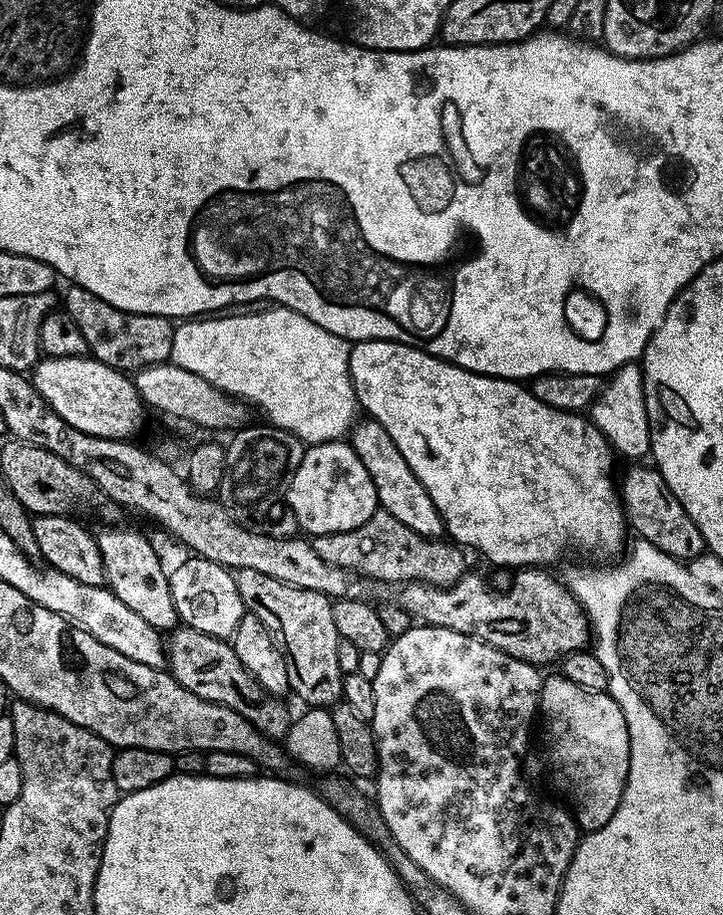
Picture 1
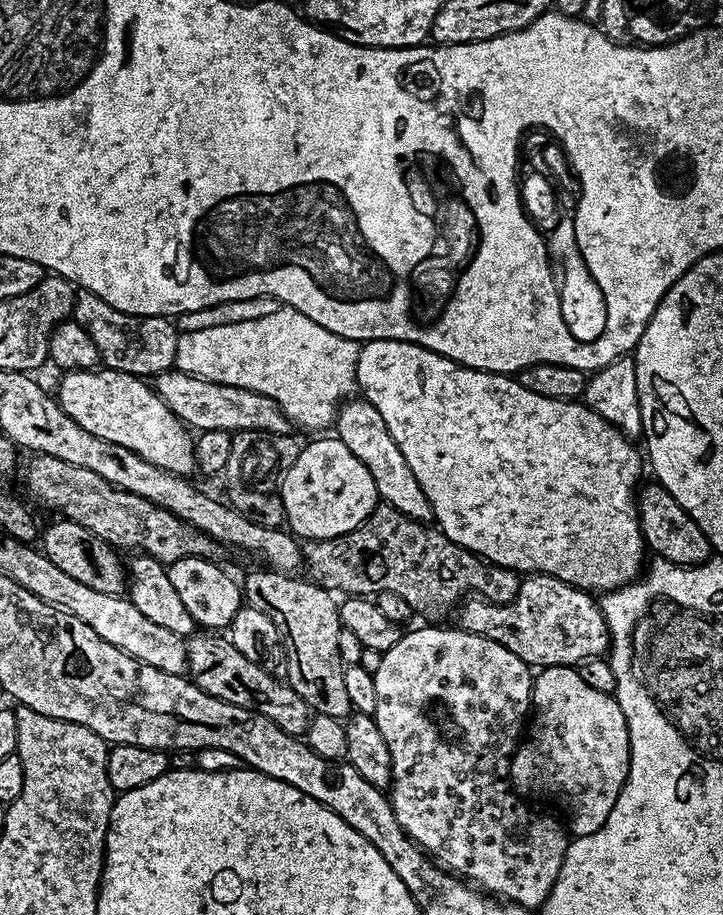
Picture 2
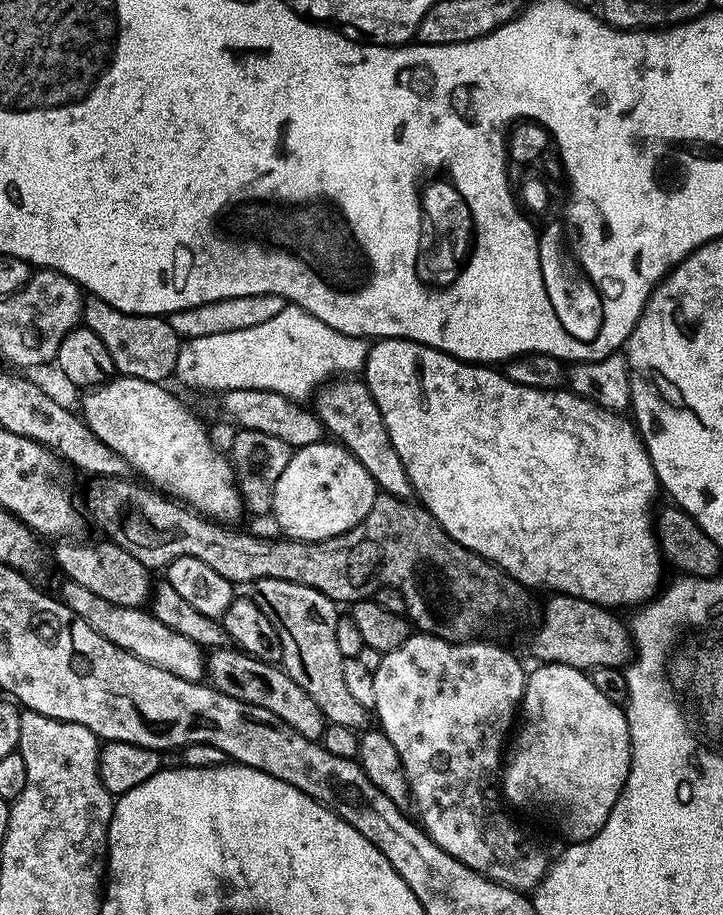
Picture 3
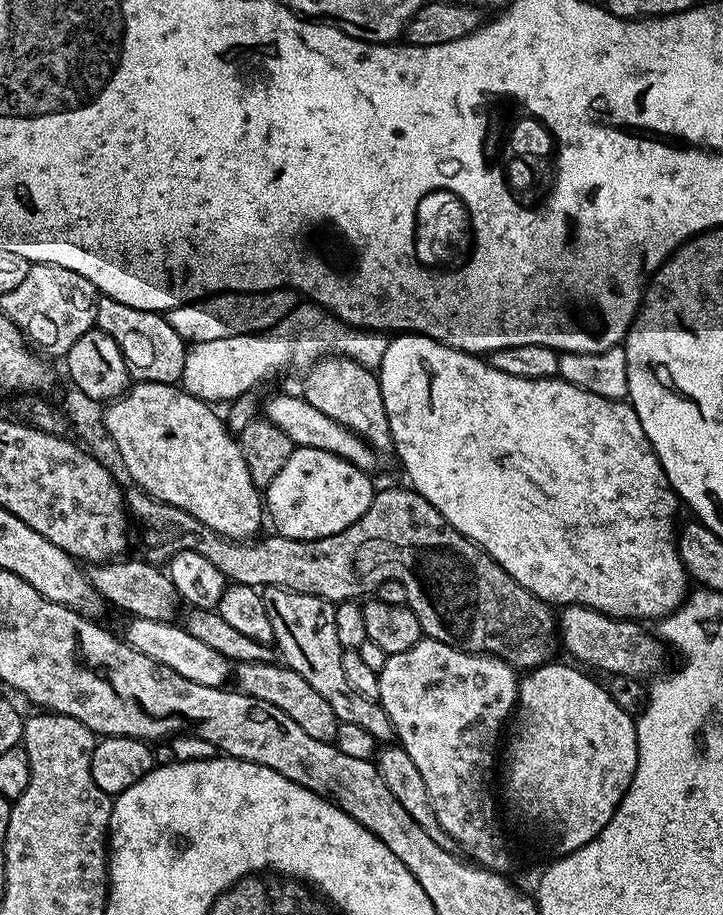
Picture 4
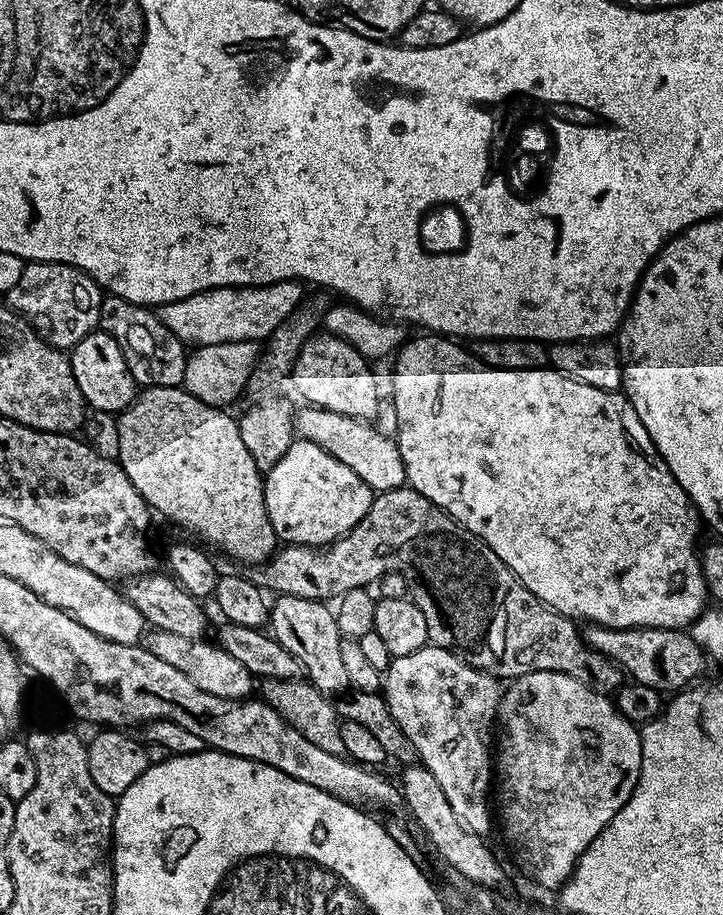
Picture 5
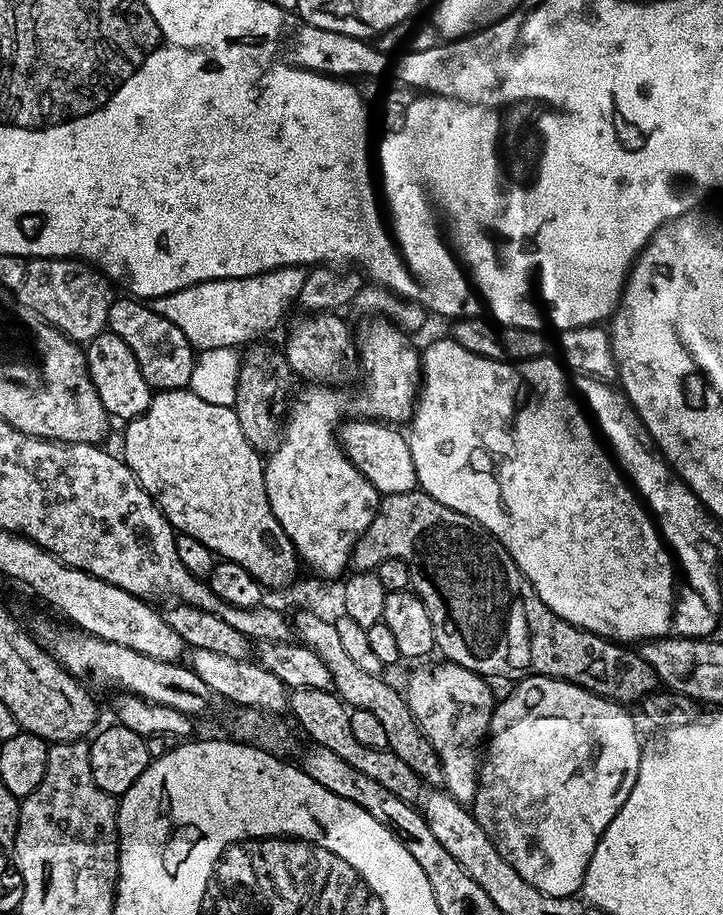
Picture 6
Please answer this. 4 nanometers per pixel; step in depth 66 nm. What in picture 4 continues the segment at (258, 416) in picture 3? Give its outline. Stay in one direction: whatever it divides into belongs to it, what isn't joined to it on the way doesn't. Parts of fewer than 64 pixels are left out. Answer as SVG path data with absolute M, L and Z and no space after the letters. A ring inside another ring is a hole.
M303 395L272 396L264 404L263 415L274 426L278 426L278 430L282 430L282 434L286 434L286 438L290 438L293 446L326 450L331 456L337 456L358 466L363 472L375 473L378 453L358 434L354 434L346 426L334 422L334 418L322 414L322 410L310 406L310 402L306 402Z

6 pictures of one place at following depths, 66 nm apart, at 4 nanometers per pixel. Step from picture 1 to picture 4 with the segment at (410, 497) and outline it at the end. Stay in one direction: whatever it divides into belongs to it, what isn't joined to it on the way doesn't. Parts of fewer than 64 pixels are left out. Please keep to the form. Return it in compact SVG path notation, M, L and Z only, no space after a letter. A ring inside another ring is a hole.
M331 355L316 361L303 376L302 395L306 402L310 402L310 406L322 410L322 414L334 418L334 422L358 434L378 454L393 451L390 422L386 418L382 402L380 381L373 369L364 368L357 360L351 360L348 356Z

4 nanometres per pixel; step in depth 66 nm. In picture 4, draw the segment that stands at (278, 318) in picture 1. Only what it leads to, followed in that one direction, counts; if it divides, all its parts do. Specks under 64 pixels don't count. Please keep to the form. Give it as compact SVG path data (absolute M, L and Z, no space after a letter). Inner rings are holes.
M304 302L295 307L289 313L282 326L275 329L274 335L280 340L262 340L259 335L246 335L231 337L230 339L219 338L214 341L196 342L188 348L186 354L186 366L182 370L182 387L191 396L200 400L217 402L216 400L236 400L243 392L251 390L255 384L284 372L287 368L300 368L307 370L318 360L326 356L348 356L351 360L357 360L364 368L375 369L380 363L382 354L386 354L386 346L389 337L385 333L375 330L354 328L351 324L341 324L336 317L326 314L324 309L311 303Z

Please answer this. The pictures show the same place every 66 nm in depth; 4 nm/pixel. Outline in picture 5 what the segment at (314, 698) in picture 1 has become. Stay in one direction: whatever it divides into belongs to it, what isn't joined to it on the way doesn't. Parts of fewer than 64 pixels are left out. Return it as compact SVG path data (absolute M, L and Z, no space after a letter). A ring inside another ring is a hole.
M277 595L270 604L270 632L286 650L290 650L298 658L307 677L316 689L329 698L335 698L336 711L345 721L354 720L372 729L373 734L382 744L382 748L393 760L412 762L417 759L415 749L412 748L408 736L400 728L398 722L388 708L388 701L383 695L374 692L351 690L350 681L346 672L346 665L342 662L342 646L340 627L336 621L335 611L325 601L311 600L310 598L294 598L293 596Z

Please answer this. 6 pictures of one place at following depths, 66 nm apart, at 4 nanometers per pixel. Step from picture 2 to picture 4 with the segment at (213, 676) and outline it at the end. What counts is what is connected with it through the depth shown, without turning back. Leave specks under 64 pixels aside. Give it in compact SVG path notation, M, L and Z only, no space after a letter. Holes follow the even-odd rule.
M280 662L236 664L234 684L239 691L246 695L262 698L262 702L270 702L270 706L278 706L278 710L290 714L290 718L294 718L294 722L298 722L298 726L302 726L302 730L306 730L306 734L310 734L310 738L335 741L338 721L334 710L330 710L326 698L322 698L322 694L318 694L318 690L314 690L314 686L310 686L310 682L306 682L302 678L302 674L298 674L294 669Z

